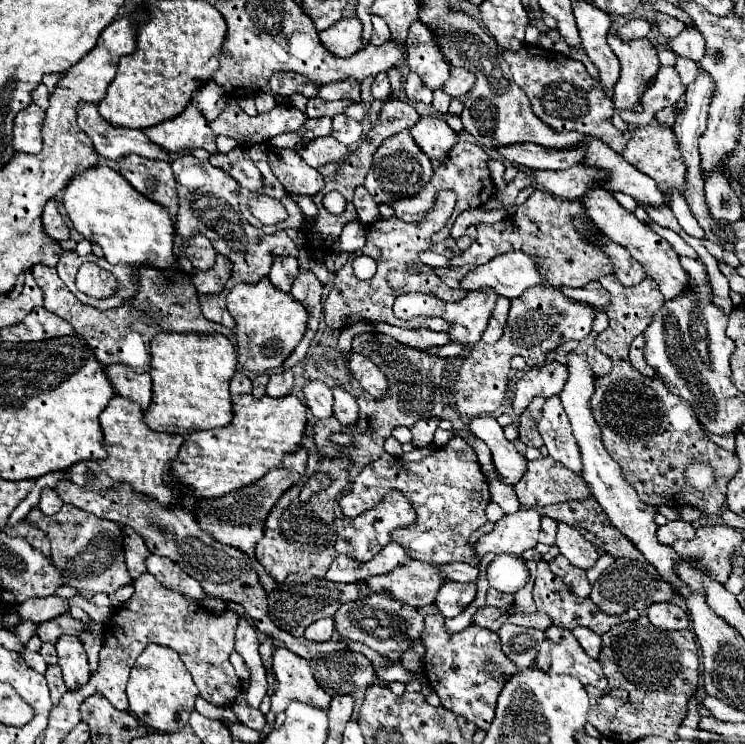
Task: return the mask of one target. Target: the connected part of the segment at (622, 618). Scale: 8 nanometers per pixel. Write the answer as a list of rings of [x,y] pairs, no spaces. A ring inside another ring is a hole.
[[[544,560],[538,562],[532,596],[534,596],[534,602],[536,602],[538,610],[544,612],[544,614],[548,614],[548,616],[552,618],[552,624],[558,626],[558,628],[568,628],[568,630],[572,630],[574,626],[586,626],[586,628],[590,628],[592,632],[596,632],[596,634],[602,636],[602,634],[608,632],[614,624],[626,622],[626,620],[636,620],[636,618],[638,618],[638,612],[636,612],[634,608],[632,608],[632,610],[626,610],[626,612],[620,614],[620,616],[606,616],[606,614],[602,614],[602,612],[598,610],[598,606],[596,606],[590,598],[578,598],[578,596],[570,594],[570,590],[566,588],[566,584],[564,584],[558,576],[552,574],[552,570],[548,568],[548,562],[544,562]]]

